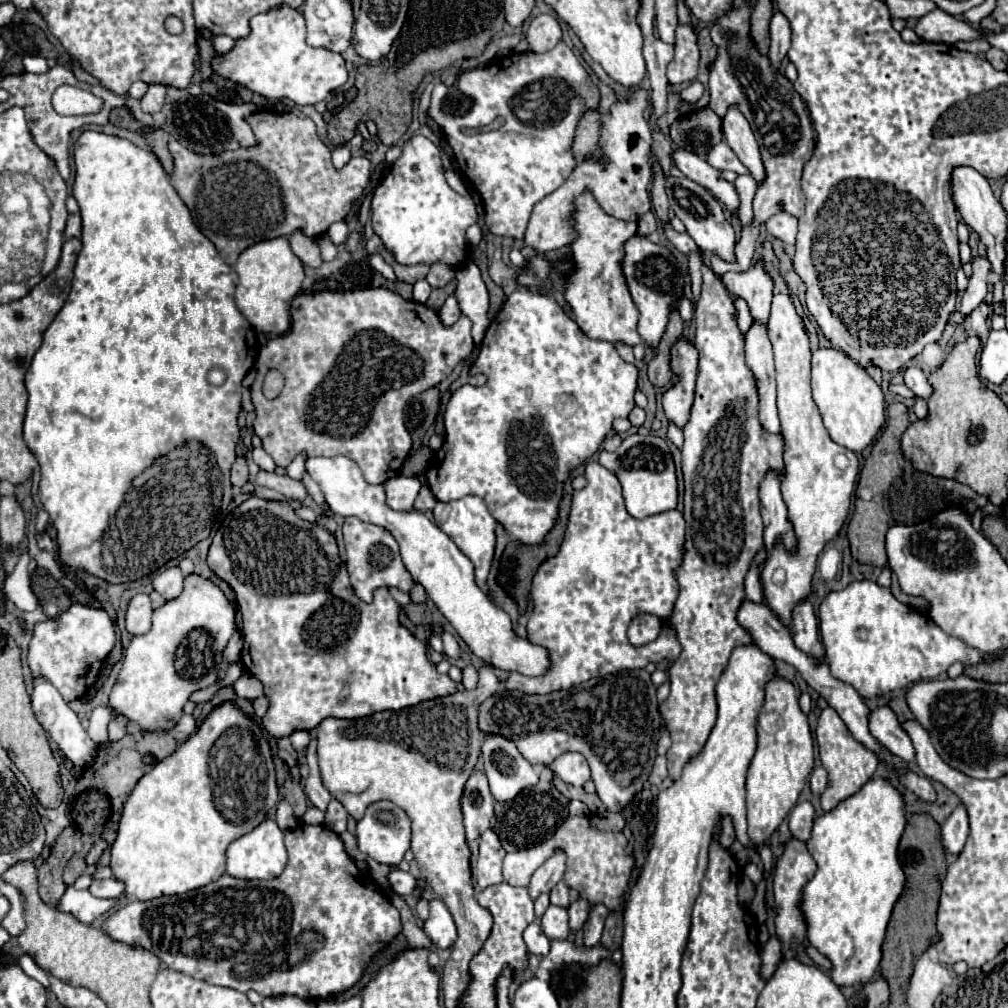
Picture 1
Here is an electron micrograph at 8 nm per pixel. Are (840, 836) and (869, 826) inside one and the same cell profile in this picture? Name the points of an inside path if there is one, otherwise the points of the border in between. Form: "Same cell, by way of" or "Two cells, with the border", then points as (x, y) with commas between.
Same cell, by way of (855, 828)

